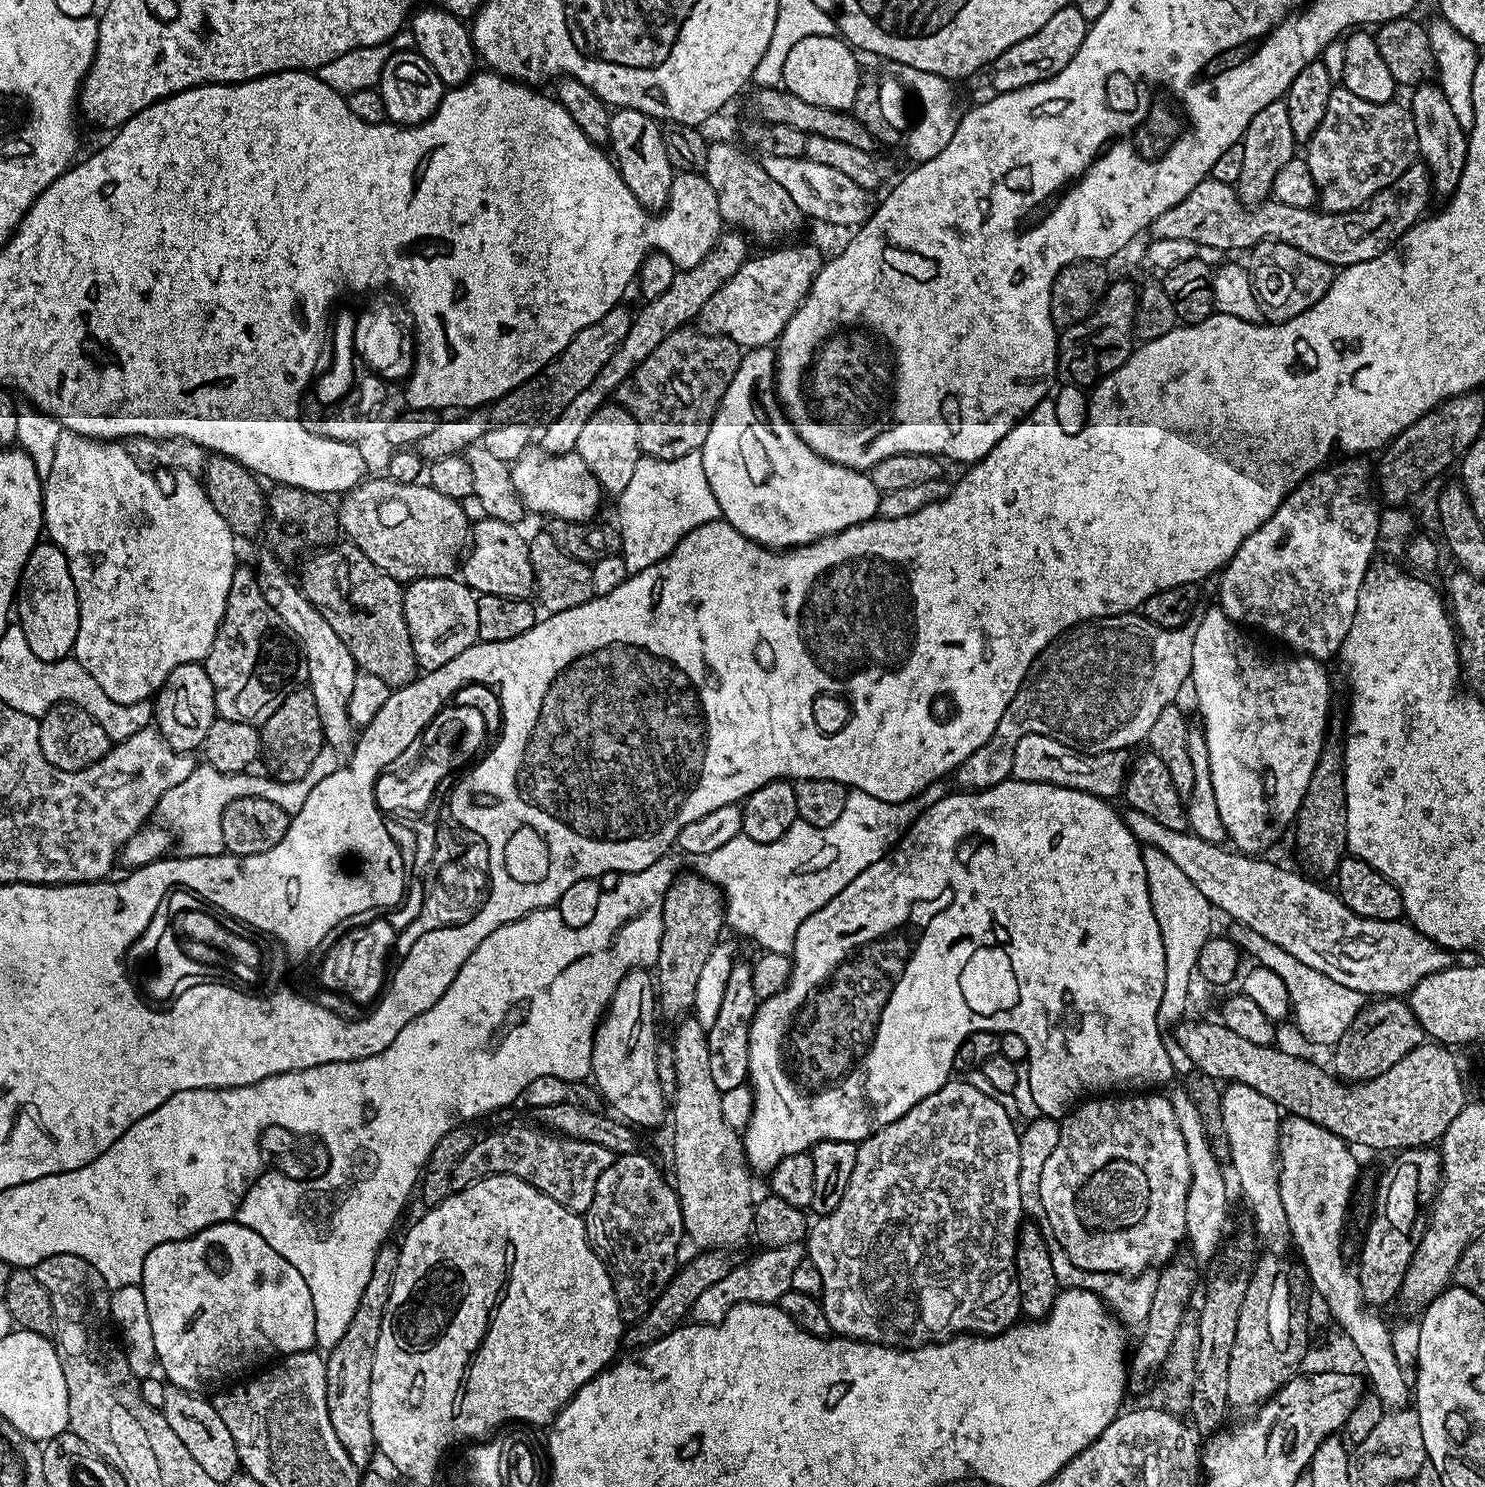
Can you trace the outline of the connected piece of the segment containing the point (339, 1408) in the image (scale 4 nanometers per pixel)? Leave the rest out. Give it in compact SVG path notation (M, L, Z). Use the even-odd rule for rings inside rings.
M385 1242L378 1250L374 1270L370 1270L370 1282L366 1282L366 1290L362 1290L362 1298L358 1298L358 1310L354 1310L354 1318L350 1318L350 1326L346 1326L346 1334L342 1334L338 1346L331 1348L326 1356L326 1406L330 1410L330 1426L334 1426L342 1450L350 1454L350 1462L357 1470L367 1469L372 1455L375 1457L378 1452L374 1426L370 1422L370 1378L374 1370L374 1350L378 1346L378 1334L382 1334L382 1318L399 1257L400 1249L392 1242Z

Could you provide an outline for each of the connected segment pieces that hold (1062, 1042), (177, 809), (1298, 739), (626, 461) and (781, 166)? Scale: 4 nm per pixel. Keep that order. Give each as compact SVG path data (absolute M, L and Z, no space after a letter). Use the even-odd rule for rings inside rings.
M1011 778L989 788L949 791L948 795L942 799L931 801L920 815L907 825L906 831L899 837L898 843L881 860L866 866L866 870L862 870L862 874L858 874L858 878L854 878L854 882L850 882L850 886L846 886L846 890L842 890L837 896L830 898L830 902L826 902L826 906L822 906L822 910L810 914L810 918L806 918L802 922L802 926L798 926L798 934L794 938L794 946L790 953L792 973L788 979L788 985L778 994L757 1003L756 1013L748 1031L747 1083L750 1085L752 1094L752 1113L742 1129L742 1141L744 1156L748 1159L748 1167L753 1173L771 1173L772 1168L778 1166L778 1162L782 1162L782 1158L790 1158L790 1154L808 1152L815 1144L823 1140L850 1140L853 1142L865 1140L867 1136L872 1136L878 1130L882 1130L890 1122L902 1118L902 1114L906 1114L915 1104L922 1102L922 1098L934 1094L943 1084L949 1083L954 1069L951 1059L948 1058L956 1053L958 1046L962 1046L962 1042L967 1036L975 1032L994 1032L997 1034L1013 1032L1022 1038L1022 1042L1026 1042L1026 1050L1030 1057L1026 1064L1026 1071L1030 1078L1030 1090L1034 1090L1034 1102L1038 1102L1040 1116L1044 1118L1063 1117L1077 1102L1083 1101L1085 1098L1096 1098L1101 1094L1111 1093L1111 1088L1129 1088L1127 1090L1129 1093L1140 1094L1145 1090L1159 1089L1156 1088L1159 1084L1166 1083L1170 1078L1173 1079L1170 1054L1166 1054L1165 1037L1156 1021L1158 1006L1162 1002L1162 989L1166 986L1166 950L1162 946L1162 934L1158 930L1158 922L1154 918L1154 910L1150 902L1148 883L1146 882L1146 866L1142 866L1142 845L1124 825L1123 815L1119 811L1116 813L1108 804L1111 803L1105 797L1095 796L1082 790L1043 784L1042 782L1022 782ZM931 1004L932 1016L930 1013L924 1012L924 1008L930 1007Z
M198 766L182 782L182 786L173 786L166 790L160 799L158 816L170 829L171 835L180 843L179 851L186 856L219 856L224 852L222 842L222 814L230 802L238 798L253 796L266 798L266 802L274 802L282 810L294 814L302 810L302 802L306 802L306 794L310 794L312 784L308 780L298 782L282 782L274 780L267 774L252 776L251 771L222 774L207 766Z
M1212 606L1204 612L1201 620L1195 621L1194 658L1192 659L1192 675L1190 692L1196 695L1196 704L1200 707L1200 716L1204 719L1202 731L1206 738L1206 750L1210 754L1210 778L1214 778L1214 798L1218 801L1218 815L1222 818L1222 826L1231 847L1245 854L1264 854L1268 847L1283 834L1289 831L1290 825L1300 813L1302 798L1306 798L1306 786L1310 786L1310 778L1314 774L1314 766L1318 766L1318 754L1322 754L1330 717L1328 717L1328 672L1323 663L1309 656L1284 654L1288 656L1271 656L1263 652L1249 633L1231 618L1219 606Z
M608 402L597 409L596 413L586 422L582 434L579 435L575 451L586 462L588 469L598 478L601 489L612 498L618 498L622 490L630 482L634 474L634 466L638 466L641 458L640 431L638 422L632 415L620 407L619 403Z
M804 156L794 158L763 157L762 160L766 174L790 194L794 206L803 212L805 217L821 220L824 224L852 224L859 226L871 218L874 211L873 193L867 188L858 186L851 178L846 178L839 170L830 166L821 166L820 163L809 160Z

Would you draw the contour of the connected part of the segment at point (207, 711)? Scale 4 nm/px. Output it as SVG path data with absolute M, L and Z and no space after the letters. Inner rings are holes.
M203 663L178 666L154 697L155 727L176 752L199 749L206 738L206 730L210 730L216 719L214 686L210 682L210 674L204 672Z

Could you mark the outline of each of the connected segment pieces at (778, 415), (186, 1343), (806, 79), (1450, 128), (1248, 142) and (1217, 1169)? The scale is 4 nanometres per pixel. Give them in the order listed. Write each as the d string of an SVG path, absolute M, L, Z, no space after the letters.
M771 347L750 348L741 355L738 374L734 374L734 382L730 382L730 386L714 414L710 434L706 434L706 442L700 448L699 454L702 458L702 470L706 470L706 482L710 482L710 490L714 490L714 498L718 498L720 514L724 521L730 526L734 526L734 530L738 530L746 538L763 544L765 548L787 550L799 548L801 544L812 544L815 540L821 540L823 536L832 536L850 526L873 519L879 513L882 493L874 486L871 475L822 459L814 450L810 450L808 443L796 432L796 427L791 422L786 422L785 409L776 394L776 358L777 353Z
M215 1224L185 1240L154 1246L146 1254L139 1285L146 1294L158 1368L173 1388L204 1394L207 1388L219 1389L239 1381L265 1362L309 1351L316 1344L314 1298L310 1298L306 1278L272 1249L266 1238L241 1224Z
M811 36L802 38L794 45L791 56L786 58L783 87L789 92L799 94L802 102L810 102L827 108L847 109L858 94L862 77L857 53L851 44L843 38L830 36Z
M1425 82L1415 89L1410 103L1410 111L1414 118L1414 130L1418 142L1419 159L1428 167L1432 176L1432 187L1441 197L1447 198L1458 186L1462 178L1464 164L1468 160L1468 138L1466 130L1458 126L1458 118L1454 118L1454 110L1450 110L1450 102L1446 102L1446 94L1432 82Z
M1281 98L1270 102L1270 106L1262 106L1262 110L1250 118L1250 126L1246 126L1242 141L1242 155L1245 159L1242 162L1242 174L1238 174L1238 182L1234 187L1243 204L1262 204L1271 197L1275 175L1297 155L1296 148L1298 142L1290 130L1287 99Z
M1176 1086L1173 1092L1167 1093L1167 1097L1172 1104L1178 1130L1182 1132L1182 1142L1186 1142L1186 1158L1190 1158L1190 1186L1186 1194L1186 1240L1188 1244L1192 1243L1190 1252L1195 1259L1208 1262L1221 1251L1226 1240L1224 1227L1228 1224L1228 1184L1224 1181L1225 1169L1214 1158L1214 1154L1210 1154L1206 1134L1202 1134L1202 1118L1198 1118L1198 1110L1194 1110L1194 1102L1190 1102L1183 1086Z

